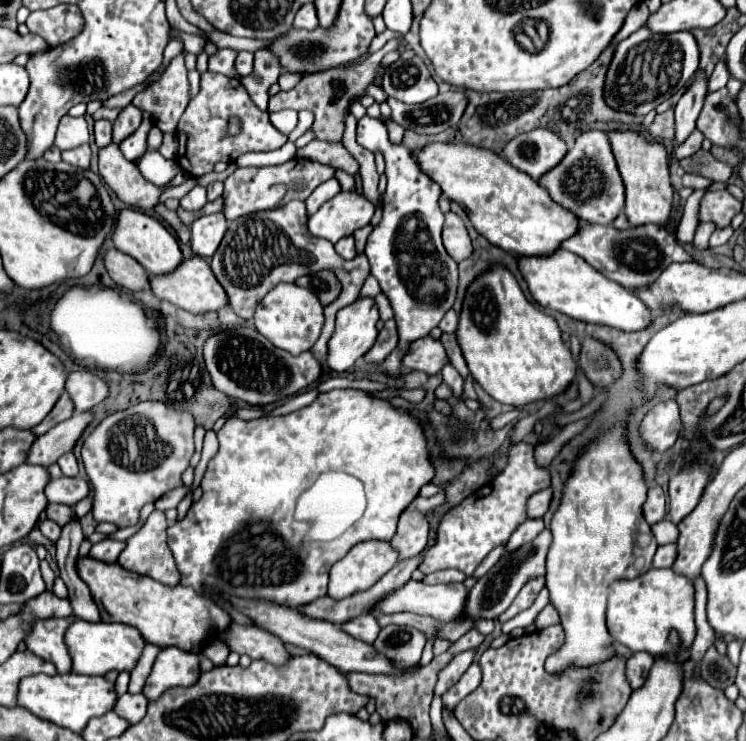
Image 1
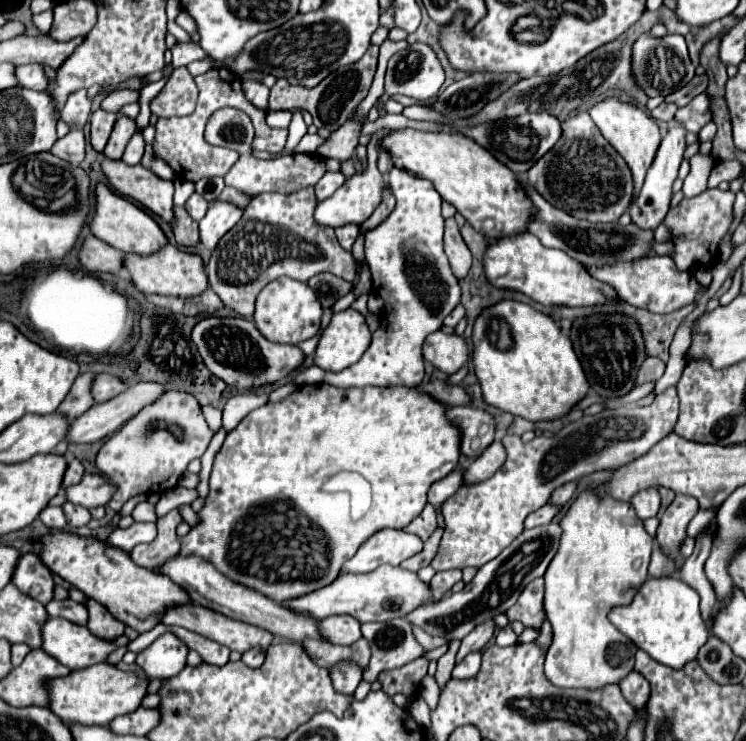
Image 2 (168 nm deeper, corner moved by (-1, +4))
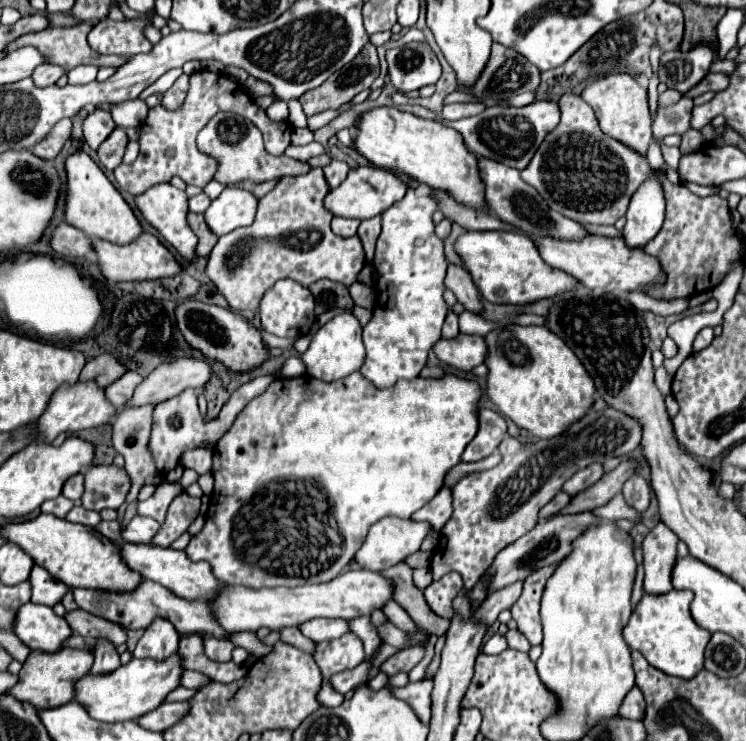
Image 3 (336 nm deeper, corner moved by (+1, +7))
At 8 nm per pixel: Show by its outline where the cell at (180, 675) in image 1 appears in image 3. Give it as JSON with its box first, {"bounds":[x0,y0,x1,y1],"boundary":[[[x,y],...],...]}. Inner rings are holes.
{"bounds":[134,620,180,660],"boundary":[[[154,620],[152,626],[146,628],[144,636],[138,640],[134,658],[152,658],[152,660],[166,660],[178,652],[180,644],[180,634],[168,620]]]}

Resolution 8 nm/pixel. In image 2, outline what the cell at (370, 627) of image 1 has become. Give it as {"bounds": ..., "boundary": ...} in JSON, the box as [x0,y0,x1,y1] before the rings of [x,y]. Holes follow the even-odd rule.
{"bounds":[318,615,362,645],"boundary":[[[332,615],[318,623],[318,631],[334,645],[352,645],[362,637],[360,623],[350,615]]]}

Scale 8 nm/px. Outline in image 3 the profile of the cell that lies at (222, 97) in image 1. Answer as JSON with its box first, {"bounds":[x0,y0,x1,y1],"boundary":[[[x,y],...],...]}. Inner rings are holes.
{"bounds":[114,70,292,194],"boundary":[[[198,70],[194,72],[194,78],[190,80],[190,92],[180,108],[180,112],[168,112],[162,106],[150,108],[146,122],[142,124],[142,136],[140,136],[140,154],[134,160],[134,164],[126,166],[120,164],[114,170],[116,182],[134,194],[146,192],[148,186],[168,182],[172,176],[180,176],[186,184],[194,184],[204,188],[216,174],[218,162],[212,156],[206,156],[196,146],[196,134],[208,124],[208,120],[216,112],[226,111],[238,114],[242,118],[250,120],[264,134],[264,146],[270,154],[284,154],[286,146],[290,144],[292,128],[288,122],[272,122],[268,120],[266,112],[246,94],[246,90],[234,82],[232,78],[224,78],[222,72],[210,72],[210,70]],[[236,90],[236,96],[234,96]]]}

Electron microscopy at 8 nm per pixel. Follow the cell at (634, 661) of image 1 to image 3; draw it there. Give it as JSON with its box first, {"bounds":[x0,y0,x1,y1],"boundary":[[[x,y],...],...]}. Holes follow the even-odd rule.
{"bounds":[620,686,646,720],"boundary":[[[634,686],[634,688],[628,692],[628,696],[624,696],[622,706],[620,706],[620,714],[622,714],[624,718],[642,720],[642,718],[644,718],[644,708],[646,708],[644,696],[642,696],[640,688]]]}

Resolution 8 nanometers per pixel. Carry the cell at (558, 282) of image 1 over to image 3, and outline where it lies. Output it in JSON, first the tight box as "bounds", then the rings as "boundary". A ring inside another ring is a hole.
{"bounds":[456,230,580,304],"boundary":[[[520,230],[464,232],[456,240],[456,250],[460,252],[464,266],[470,270],[482,296],[496,304],[530,304],[542,298],[554,298],[564,292],[572,292],[580,286],[574,276],[560,272],[540,260],[542,256],[532,236]]]}

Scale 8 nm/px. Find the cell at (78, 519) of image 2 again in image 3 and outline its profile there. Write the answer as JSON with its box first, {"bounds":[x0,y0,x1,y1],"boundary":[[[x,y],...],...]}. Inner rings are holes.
{"bounds":[66,506,100,528],"boundary":[[[74,506],[74,508],[68,512],[66,520],[94,528],[94,526],[100,522],[100,514],[94,512],[94,510],[86,510],[86,508],[82,508],[82,506]]]}

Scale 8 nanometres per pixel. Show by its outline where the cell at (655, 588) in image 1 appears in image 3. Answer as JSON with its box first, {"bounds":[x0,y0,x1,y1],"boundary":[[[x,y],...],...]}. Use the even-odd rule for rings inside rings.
{"bounds":[622,590,710,678],"boundary":[[[670,590],[668,594],[652,596],[644,594],[622,630],[622,636],[632,650],[640,650],[654,668],[678,678],[692,678],[698,670],[702,670],[704,648],[710,640],[710,632],[694,622],[690,602],[692,592],[688,590]]]}

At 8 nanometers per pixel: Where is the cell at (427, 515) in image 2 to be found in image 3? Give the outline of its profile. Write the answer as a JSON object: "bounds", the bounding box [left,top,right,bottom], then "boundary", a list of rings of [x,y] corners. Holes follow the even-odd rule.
{"bounds":[412,488,452,532],"boundary":[[[442,488],[424,508],[420,508],[412,516],[412,520],[428,522],[437,532],[440,532],[446,520],[450,518],[450,514],[452,514],[452,494],[450,494],[450,488]]]}

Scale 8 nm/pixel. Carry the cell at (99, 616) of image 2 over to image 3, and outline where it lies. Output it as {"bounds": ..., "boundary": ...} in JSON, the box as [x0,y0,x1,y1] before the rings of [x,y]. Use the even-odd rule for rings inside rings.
{"bounds":[90,638,120,672],"boundary":[[[96,638],[94,646],[94,666],[90,672],[110,672],[120,666],[120,656],[116,652],[116,646],[110,640]]]}

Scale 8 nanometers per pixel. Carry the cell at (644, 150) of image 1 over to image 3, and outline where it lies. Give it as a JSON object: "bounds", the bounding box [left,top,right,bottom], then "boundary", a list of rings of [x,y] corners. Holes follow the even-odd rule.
{"bounds":[582,74,652,156],"boundary":[[[612,74],[588,84],[582,92],[582,98],[594,108],[600,128],[610,138],[620,140],[624,146],[634,152],[646,156],[648,146],[652,142],[652,116],[648,110],[648,94],[646,88],[634,80],[630,74]]]}

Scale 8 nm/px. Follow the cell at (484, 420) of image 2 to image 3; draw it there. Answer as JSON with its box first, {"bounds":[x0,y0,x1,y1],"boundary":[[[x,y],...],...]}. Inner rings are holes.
{"bounds":[462,410,506,462],"boundary":[[[478,410],[478,434],[466,446],[462,462],[478,462],[494,452],[506,434],[506,420],[494,410]]]}

